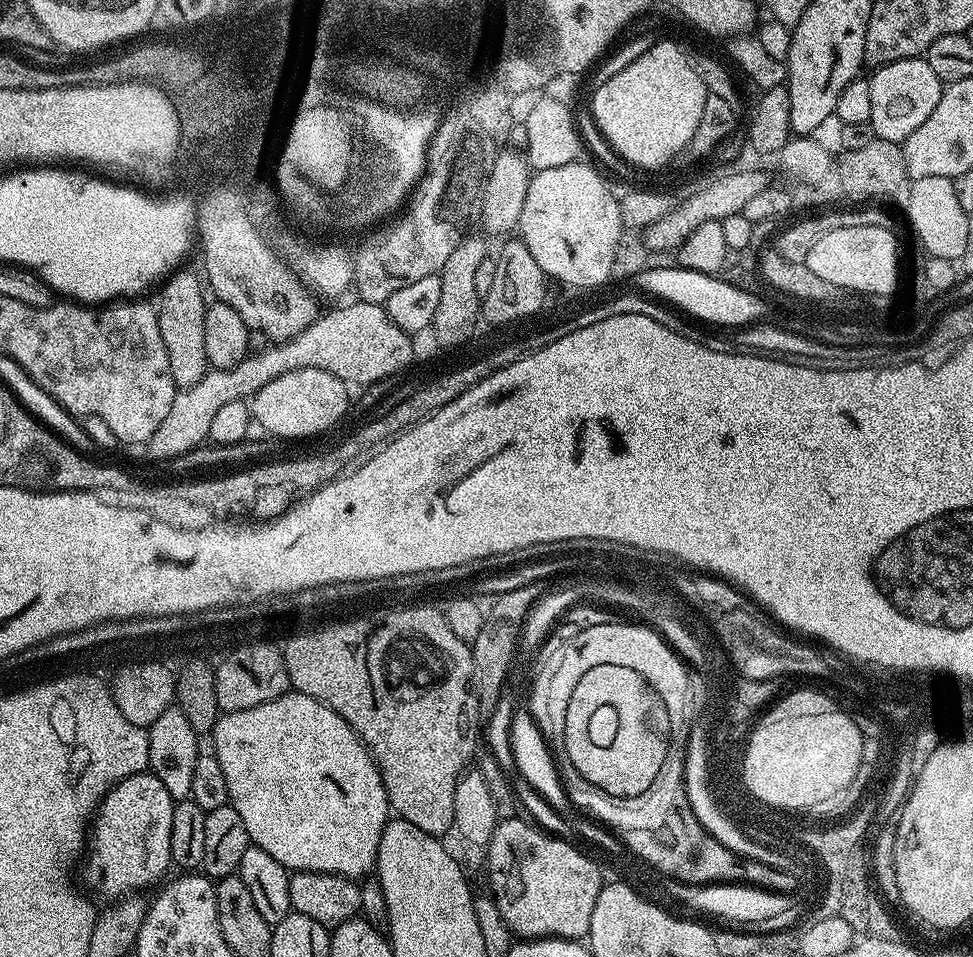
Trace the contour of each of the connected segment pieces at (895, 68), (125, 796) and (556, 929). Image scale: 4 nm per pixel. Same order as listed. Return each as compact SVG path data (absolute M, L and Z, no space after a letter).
M915 56L902 58L898 62L881 64L870 76L870 121L877 137L881 140L903 142L938 106L942 85L938 74L930 70L927 59Z
M145 770L118 782L105 794L90 824L88 884L108 902L139 893L155 880L165 879L164 871L172 864L170 854L170 822L172 795Z
M520 819L500 820L486 845L488 880L492 883L491 897L496 901L510 932L517 937L583 941L590 930L594 902L598 902L598 894L602 887L601 865L592 857L584 856L575 843L555 837L533 826L527 819Z

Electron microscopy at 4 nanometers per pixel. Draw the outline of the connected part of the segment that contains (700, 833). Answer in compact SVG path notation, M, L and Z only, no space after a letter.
M684 798L671 804L668 812L664 813L663 819L650 822L637 830L621 829L618 836L626 845L629 853L636 855L637 852L646 863L653 864L658 871L673 876L673 881L682 884L741 883L781 893L791 893L797 887L796 879L780 868L771 868L757 860L738 862L730 849L727 849L703 828L702 822L694 814L690 802Z

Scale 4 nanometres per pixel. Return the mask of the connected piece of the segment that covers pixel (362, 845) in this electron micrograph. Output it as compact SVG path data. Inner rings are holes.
M289 690L284 695L266 702L262 706L254 706L250 710L223 713L211 730L210 739L212 739L211 751L218 758L218 766L222 766L222 774L226 777L228 799L232 808L238 810L238 814L242 817L242 823L246 825L248 831L249 841L255 847L266 850L266 854L270 854L270 858L274 858L274 862L278 862L283 868L287 868L293 873L321 872L331 876L346 876L355 881L359 881L375 869L378 842L382 838L382 830L388 825L390 819L388 795L371 752L358 739L356 731L337 712L327 708L321 700L315 700L301 692Z

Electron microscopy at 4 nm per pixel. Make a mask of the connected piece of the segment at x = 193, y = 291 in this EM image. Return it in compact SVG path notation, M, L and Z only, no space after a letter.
M177 270L163 281L158 303L158 328L162 330L162 342L166 342L166 356L170 358L170 372L177 389L202 382L202 378L210 371L206 358L206 284L199 271L184 271Z

